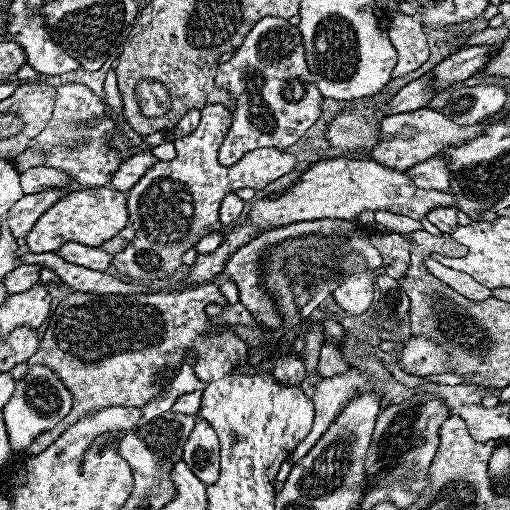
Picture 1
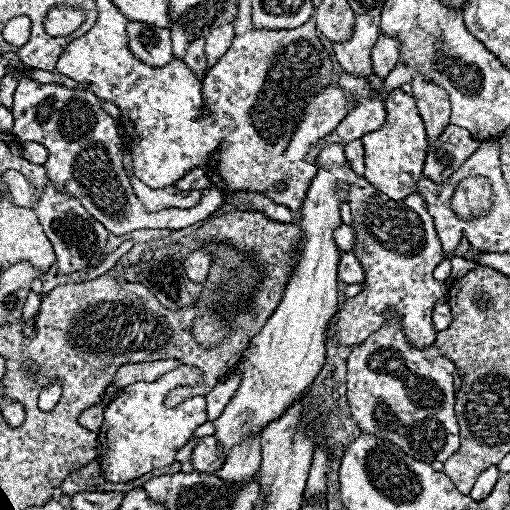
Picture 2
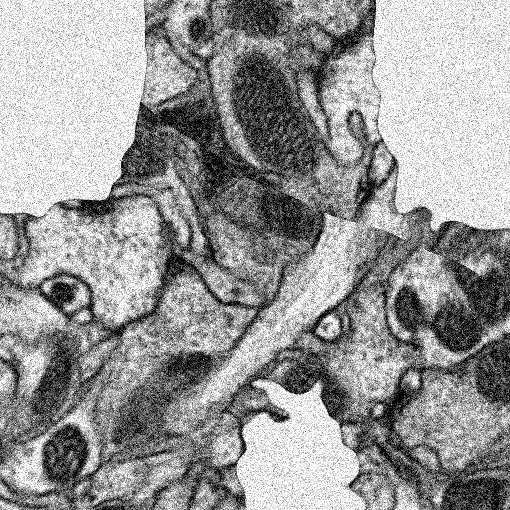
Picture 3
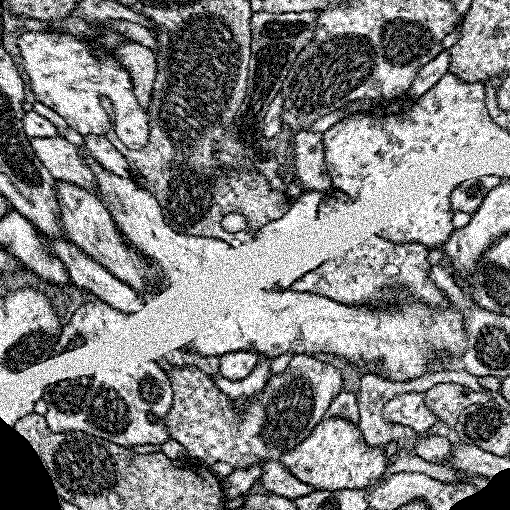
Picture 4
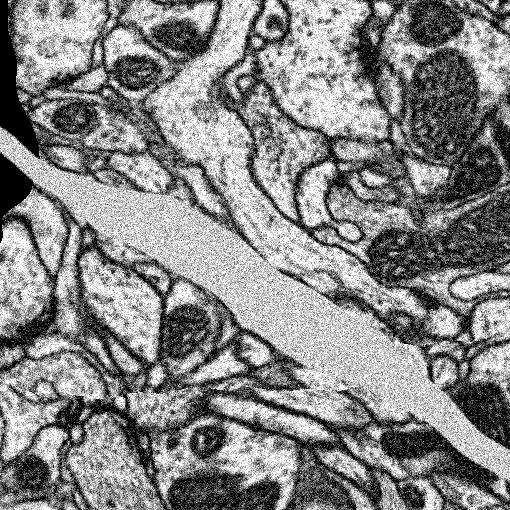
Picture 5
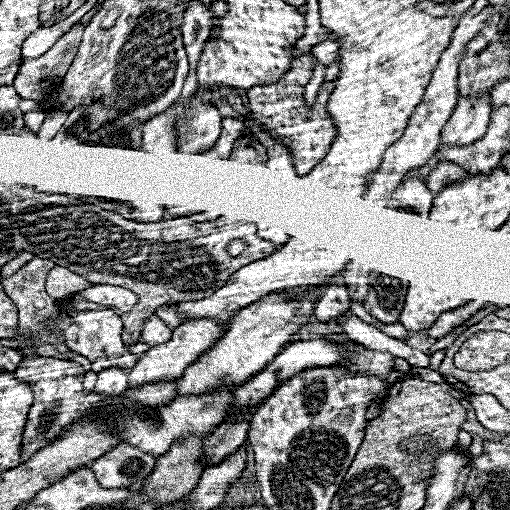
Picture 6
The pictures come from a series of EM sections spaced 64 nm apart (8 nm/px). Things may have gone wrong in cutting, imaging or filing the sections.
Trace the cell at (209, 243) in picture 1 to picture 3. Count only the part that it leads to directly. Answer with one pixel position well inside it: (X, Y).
(309, 343)

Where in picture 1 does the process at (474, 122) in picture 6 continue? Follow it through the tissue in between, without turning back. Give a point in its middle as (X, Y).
(29, 308)

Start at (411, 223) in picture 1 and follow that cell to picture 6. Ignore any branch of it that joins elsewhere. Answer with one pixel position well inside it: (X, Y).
(155, 332)

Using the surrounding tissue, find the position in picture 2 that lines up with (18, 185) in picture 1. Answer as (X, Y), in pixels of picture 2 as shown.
(465, 125)

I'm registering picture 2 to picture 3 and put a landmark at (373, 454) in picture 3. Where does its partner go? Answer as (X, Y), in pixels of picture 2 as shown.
(477, 243)

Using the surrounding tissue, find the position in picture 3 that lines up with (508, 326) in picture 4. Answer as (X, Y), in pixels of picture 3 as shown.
(45, 444)

